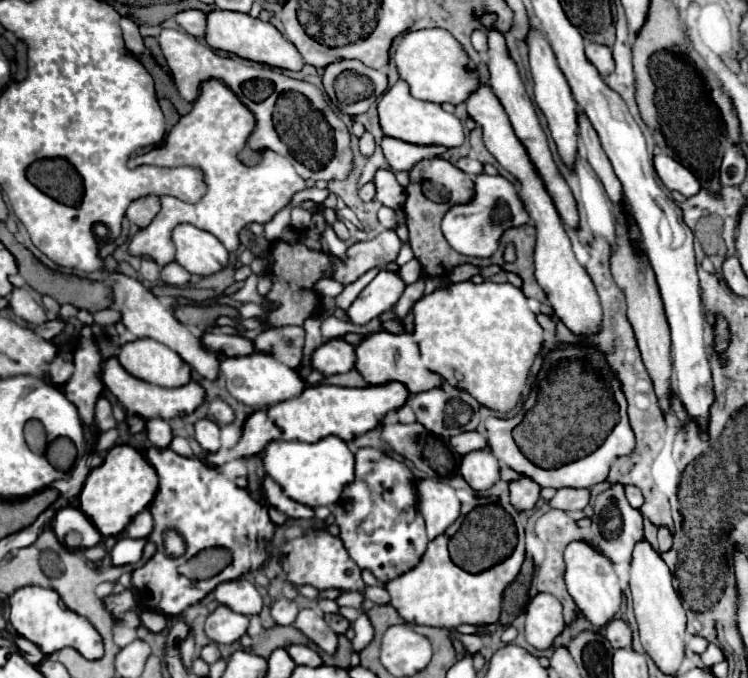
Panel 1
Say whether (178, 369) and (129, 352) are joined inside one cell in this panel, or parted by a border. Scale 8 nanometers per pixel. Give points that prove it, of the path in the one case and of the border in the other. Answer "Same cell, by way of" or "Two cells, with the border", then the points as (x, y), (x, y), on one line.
Same cell, by way of (153, 362)

